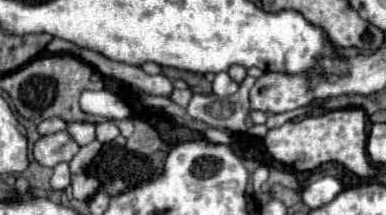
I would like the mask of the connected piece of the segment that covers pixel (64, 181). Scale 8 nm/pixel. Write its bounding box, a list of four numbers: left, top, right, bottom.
[50,163,70,191]

